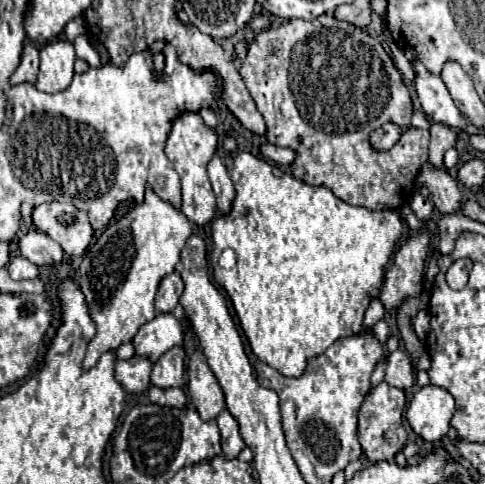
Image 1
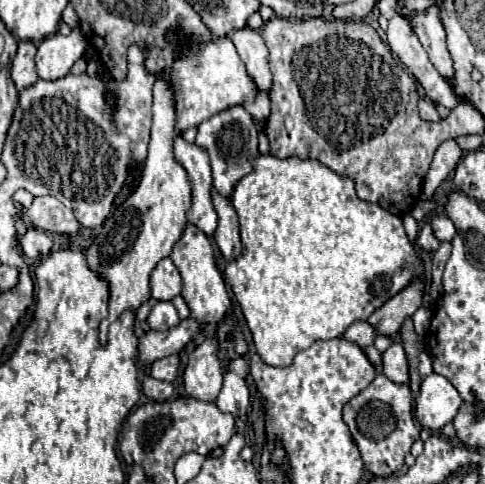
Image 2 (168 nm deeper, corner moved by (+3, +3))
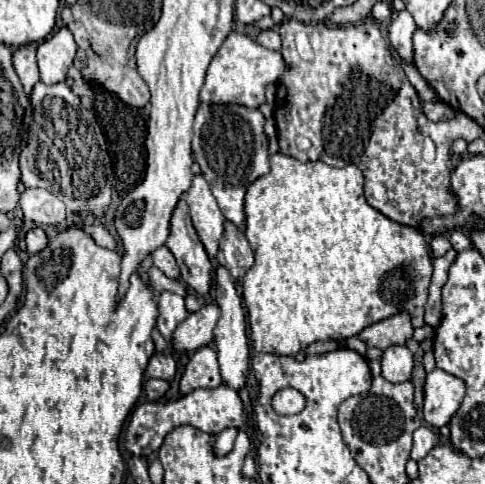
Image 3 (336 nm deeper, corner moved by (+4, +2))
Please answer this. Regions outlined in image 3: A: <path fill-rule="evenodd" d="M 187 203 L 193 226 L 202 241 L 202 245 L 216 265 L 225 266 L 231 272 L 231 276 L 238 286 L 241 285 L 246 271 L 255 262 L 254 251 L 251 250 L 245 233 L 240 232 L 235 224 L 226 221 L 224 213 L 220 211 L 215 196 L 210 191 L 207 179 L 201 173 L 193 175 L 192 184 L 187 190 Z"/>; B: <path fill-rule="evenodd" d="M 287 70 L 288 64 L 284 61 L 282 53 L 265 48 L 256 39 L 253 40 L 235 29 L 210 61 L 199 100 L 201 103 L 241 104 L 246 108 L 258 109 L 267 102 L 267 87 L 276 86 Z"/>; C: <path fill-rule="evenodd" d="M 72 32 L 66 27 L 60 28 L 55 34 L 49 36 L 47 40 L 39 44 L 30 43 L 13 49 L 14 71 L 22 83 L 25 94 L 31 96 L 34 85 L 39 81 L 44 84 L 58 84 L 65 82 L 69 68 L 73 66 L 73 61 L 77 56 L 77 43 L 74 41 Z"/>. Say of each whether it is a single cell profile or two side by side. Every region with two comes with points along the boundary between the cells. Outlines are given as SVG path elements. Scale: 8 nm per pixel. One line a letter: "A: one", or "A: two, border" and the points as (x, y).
A: two, border (227, 221), (224, 224), (214, 260)
B: one
C: two, border (37, 44), (36, 63), (40, 80)

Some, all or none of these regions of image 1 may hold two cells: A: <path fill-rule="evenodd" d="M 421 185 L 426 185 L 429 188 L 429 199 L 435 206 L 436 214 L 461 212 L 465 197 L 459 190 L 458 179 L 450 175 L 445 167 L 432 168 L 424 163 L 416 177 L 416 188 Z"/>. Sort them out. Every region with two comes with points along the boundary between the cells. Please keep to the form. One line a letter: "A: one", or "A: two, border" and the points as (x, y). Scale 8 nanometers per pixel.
A: one

